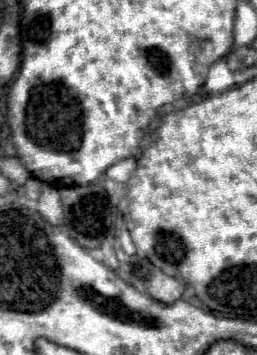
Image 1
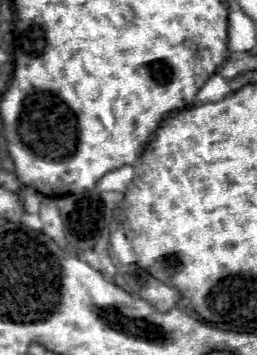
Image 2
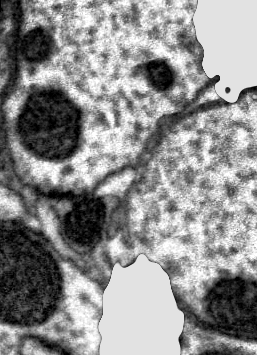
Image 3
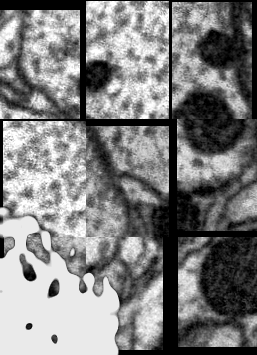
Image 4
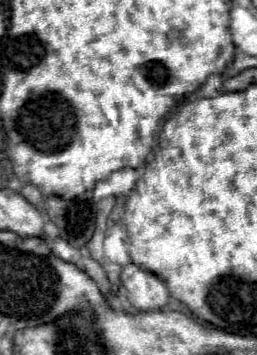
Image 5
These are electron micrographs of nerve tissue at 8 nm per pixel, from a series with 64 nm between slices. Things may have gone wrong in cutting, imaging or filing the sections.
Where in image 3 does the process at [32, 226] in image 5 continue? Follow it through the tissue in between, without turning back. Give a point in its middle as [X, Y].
[1, 201]

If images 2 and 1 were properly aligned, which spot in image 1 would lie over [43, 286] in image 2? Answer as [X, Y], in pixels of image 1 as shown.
[45, 274]

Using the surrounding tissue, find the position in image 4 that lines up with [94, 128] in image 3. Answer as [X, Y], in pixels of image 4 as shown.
[159, 135]

